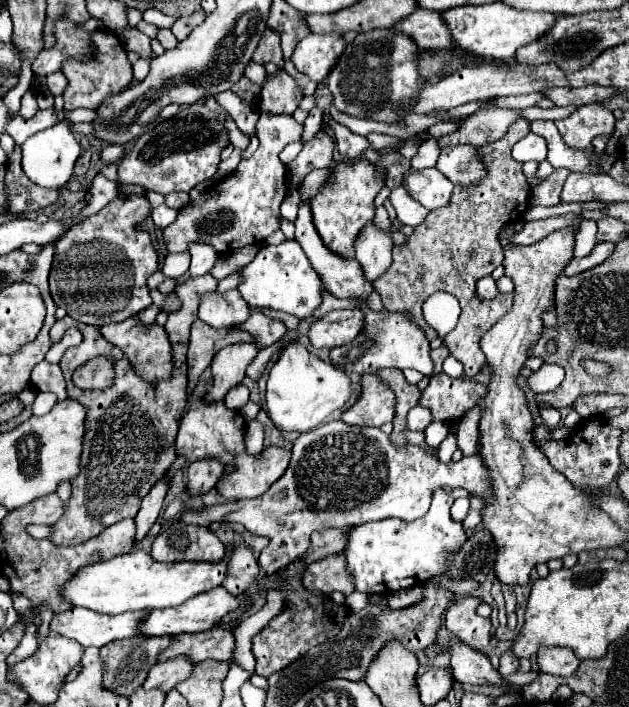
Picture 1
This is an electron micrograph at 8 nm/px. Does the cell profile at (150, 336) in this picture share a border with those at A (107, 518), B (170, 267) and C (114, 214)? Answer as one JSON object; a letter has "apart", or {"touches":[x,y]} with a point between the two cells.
{"A":{"touches":[132,364]},"B":"apart","C":{"touches":[118,322]}}

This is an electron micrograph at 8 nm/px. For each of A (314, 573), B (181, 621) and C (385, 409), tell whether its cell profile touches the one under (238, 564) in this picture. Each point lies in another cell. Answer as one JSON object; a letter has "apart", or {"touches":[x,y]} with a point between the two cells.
{"A":"apart","B":{"touches":[229,591]},"C":"apart"}

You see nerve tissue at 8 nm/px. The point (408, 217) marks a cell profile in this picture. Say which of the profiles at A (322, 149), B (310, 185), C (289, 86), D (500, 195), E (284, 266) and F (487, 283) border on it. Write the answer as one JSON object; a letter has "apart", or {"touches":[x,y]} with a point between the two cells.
{"A":"apart","B":"apart","C":"apart","D":{"touches":[422,220]},"E":"apart","F":"apart"}

